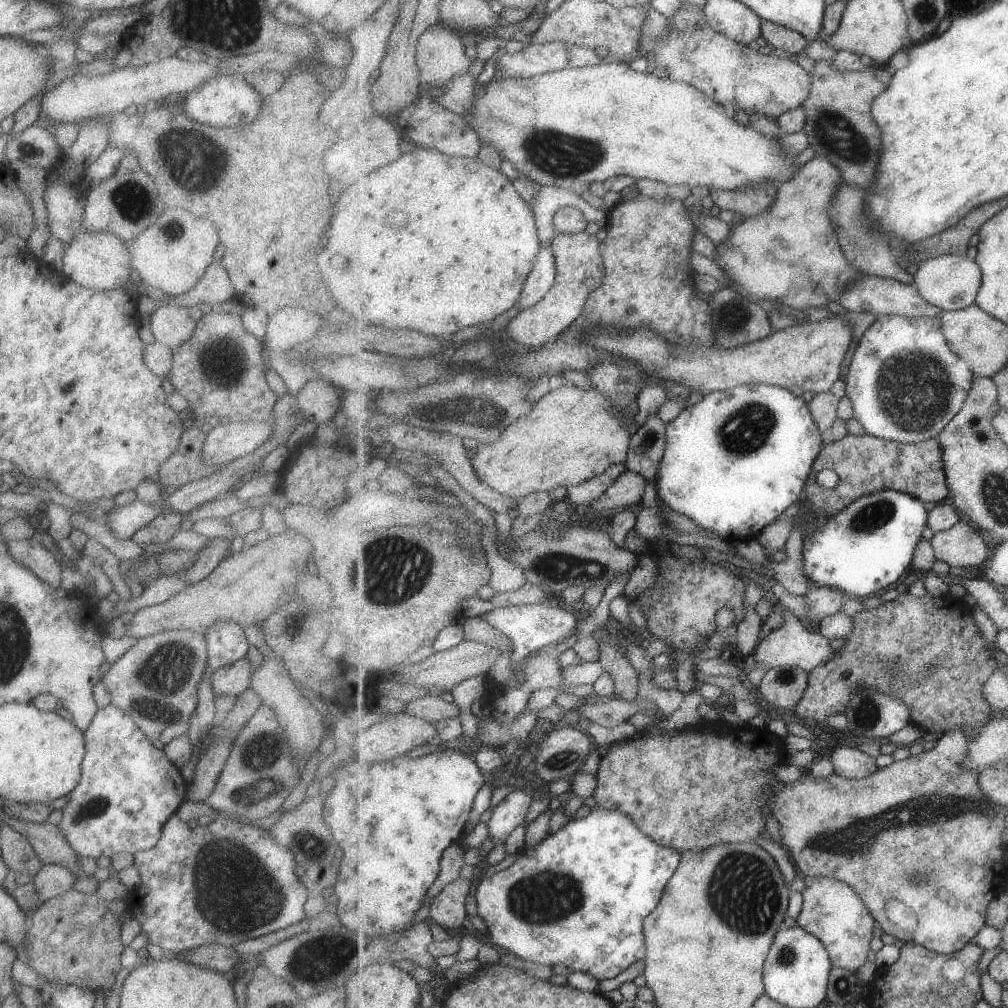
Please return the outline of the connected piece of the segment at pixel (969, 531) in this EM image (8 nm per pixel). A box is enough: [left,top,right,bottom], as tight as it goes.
[933,521,994,568]

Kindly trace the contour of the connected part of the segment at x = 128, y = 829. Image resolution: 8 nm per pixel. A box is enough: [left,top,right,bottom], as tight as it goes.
[60,704,188,859]

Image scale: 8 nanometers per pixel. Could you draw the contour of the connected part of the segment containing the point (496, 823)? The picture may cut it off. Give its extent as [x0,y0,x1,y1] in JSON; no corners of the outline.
[486,788,534,844]

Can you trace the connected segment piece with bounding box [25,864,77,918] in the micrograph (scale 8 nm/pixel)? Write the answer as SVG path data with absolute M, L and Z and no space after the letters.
M49 864L44 865L32 878L39 900L37 906L34 909L25 910L27 918L30 918L31 914L49 898L63 895L68 889L72 889L71 886L77 879L66 867Z

